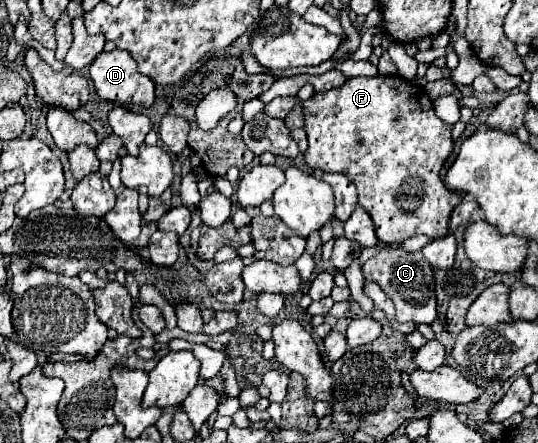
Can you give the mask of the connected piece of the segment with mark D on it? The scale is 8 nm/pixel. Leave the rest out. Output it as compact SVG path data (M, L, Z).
M116 48L112 52L100 52L94 58L94 62L90 64L90 78L92 78L96 94L100 98L116 102L118 106L122 106L126 110L150 108L154 102L154 82L138 72L138 62L124 50Z

